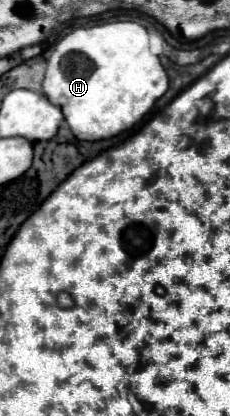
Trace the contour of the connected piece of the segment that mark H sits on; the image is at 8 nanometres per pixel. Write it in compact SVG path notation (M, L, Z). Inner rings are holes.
M112 21L79 27L65 35L47 61L43 93L63 109L65 121L79 141L117 137L137 125L169 87L169 77L151 53L149 33L135 21Z

